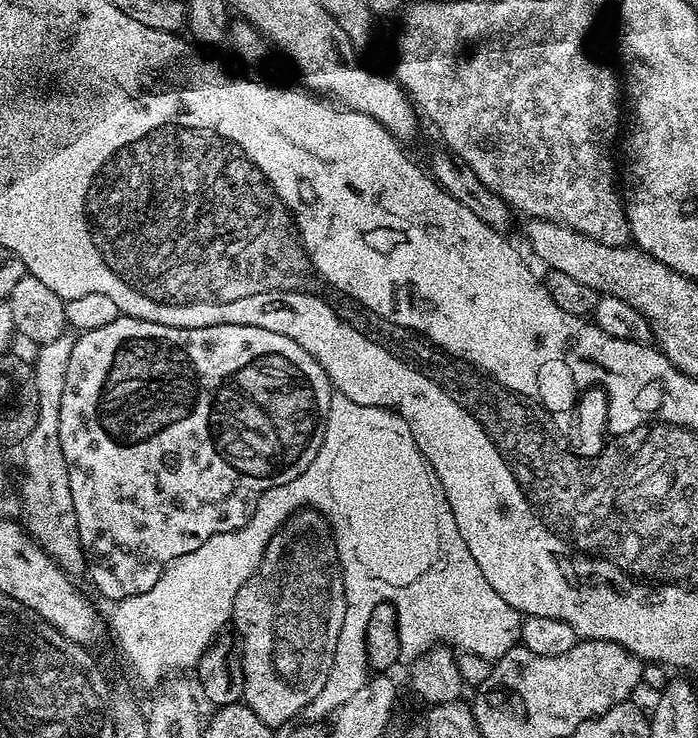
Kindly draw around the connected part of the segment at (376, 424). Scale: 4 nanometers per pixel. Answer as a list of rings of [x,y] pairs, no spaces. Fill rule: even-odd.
[[[334,394],[330,398],[330,414],[326,418],[326,430],[322,438],[322,446],[318,450],[318,454],[314,454],[314,462],[310,462],[310,466],[306,466],[304,473],[298,478],[294,478],[294,482],[286,482],[282,486],[274,486],[270,490],[266,490],[266,494],[262,494],[262,498],[258,498],[258,506],[250,518],[250,522],[246,522],[246,526],[242,526],[233,532],[218,534],[214,538],[210,538],[210,542],[202,542],[202,546],[198,546],[198,550],[190,550],[190,554],[182,554],[182,558],[174,561],[162,574],[162,578],[158,578],[158,582],[154,582],[154,586],[150,586],[150,590],[126,598],[115,605],[116,613],[112,616],[112,628],[116,631],[116,640],[120,643],[120,648],[124,651],[129,666],[136,671],[136,676],[142,683],[156,684],[167,672],[176,672],[179,668],[195,669],[204,653],[212,647],[212,641],[223,633],[220,631],[223,630],[224,623],[227,625],[231,621],[234,598],[240,587],[256,573],[256,567],[264,558],[264,551],[270,542],[270,538],[283,524],[287,524],[288,519],[293,514],[306,507],[321,512],[331,527],[332,538],[336,541],[338,559],[340,560],[340,573],[344,579],[344,589],[346,590],[346,618],[342,618],[342,630],[338,634],[338,650],[334,650],[334,666],[330,670],[330,678],[326,678],[326,686],[322,686],[320,696],[314,698],[314,702],[310,702],[310,706],[304,708],[302,716],[305,721],[325,721],[326,716],[331,717],[346,702],[350,702],[350,697],[353,694],[358,694],[358,690],[362,690],[362,686],[370,678],[367,646],[364,642],[367,622],[370,620],[369,613],[372,613],[372,604],[376,604],[378,600],[382,600],[384,596],[391,593],[400,607],[400,620],[404,622],[404,630],[416,630],[416,624],[422,624],[422,616],[426,616],[430,620],[435,620],[437,616],[454,616],[456,622],[450,622],[450,624],[464,624],[466,632],[470,632],[474,644],[480,644],[480,656],[487,660],[495,662],[501,656],[505,656],[510,649],[517,647],[520,639],[521,613],[515,612],[506,602],[506,598],[502,598],[502,594],[498,594],[498,590],[494,590],[494,586],[490,586],[490,582],[486,582],[486,574],[482,574],[482,570],[478,570],[478,562],[474,562],[474,554],[470,554],[470,550],[466,550],[466,542],[462,542],[462,534],[458,534],[458,522],[454,522],[454,514],[450,510],[450,502],[442,490],[442,484],[438,482],[435,472],[429,467],[426,458],[418,450],[418,442],[414,442],[414,434],[410,434],[410,426],[406,426],[406,422],[402,419],[400,413],[395,410],[362,406],[358,402],[350,402],[350,398]]]

